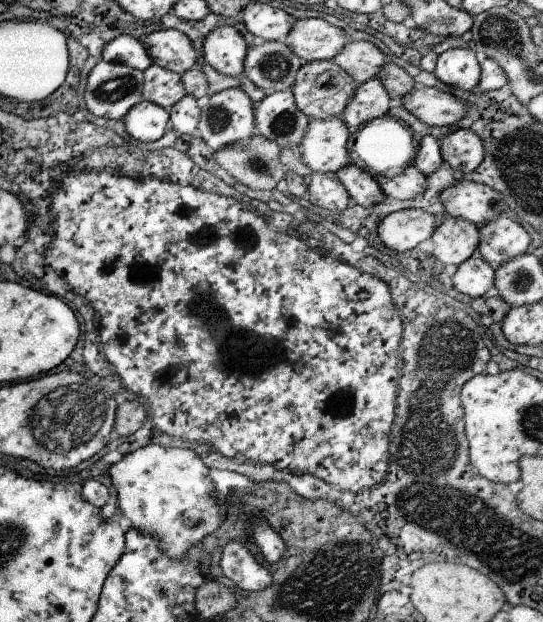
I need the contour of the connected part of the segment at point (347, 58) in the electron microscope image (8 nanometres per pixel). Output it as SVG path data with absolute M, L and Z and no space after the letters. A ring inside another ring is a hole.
M368 41L348 42L333 57L333 62L341 67L358 85L374 78L386 63L384 53Z

